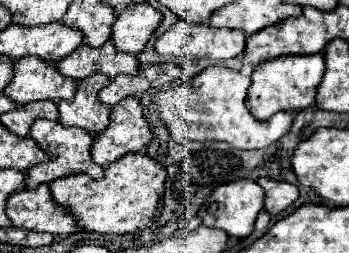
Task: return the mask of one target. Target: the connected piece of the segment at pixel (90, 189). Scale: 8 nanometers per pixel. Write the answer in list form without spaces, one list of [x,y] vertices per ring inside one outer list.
[[[125,154],[105,168],[101,180],[75,174],[49,184],[53,200],[63,206],[83,230],[99,234],[131,234],[151,226],[165,192],[165,170],[145,154]]]

